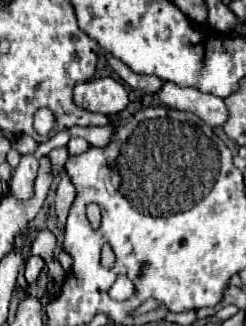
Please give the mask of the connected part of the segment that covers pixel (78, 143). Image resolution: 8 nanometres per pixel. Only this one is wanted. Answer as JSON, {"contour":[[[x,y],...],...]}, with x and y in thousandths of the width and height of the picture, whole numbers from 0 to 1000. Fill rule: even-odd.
{"contour":[[[305,420],[280,433],[272,451],[285,479],[321,475],[358,457],[362,442],[337,426],[333,420]]]}

